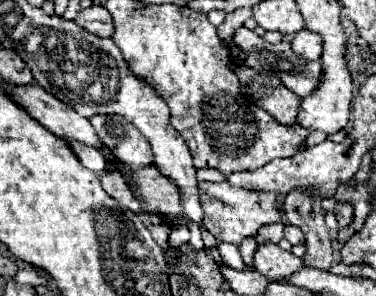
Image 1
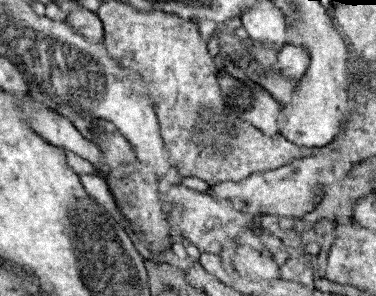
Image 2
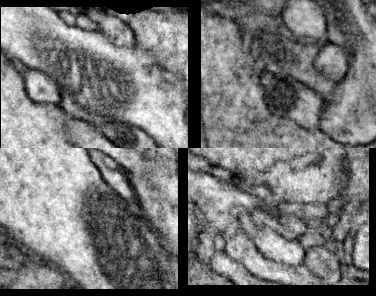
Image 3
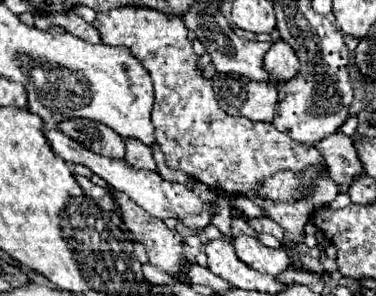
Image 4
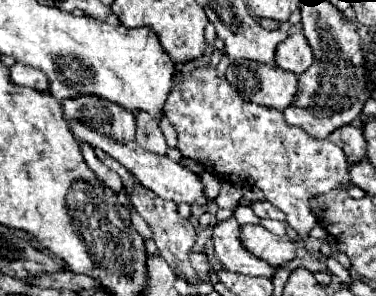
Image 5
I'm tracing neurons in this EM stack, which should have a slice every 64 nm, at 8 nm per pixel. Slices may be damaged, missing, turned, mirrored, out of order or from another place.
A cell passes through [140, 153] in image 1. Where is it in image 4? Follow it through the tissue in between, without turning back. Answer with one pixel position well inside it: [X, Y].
[102, 139]

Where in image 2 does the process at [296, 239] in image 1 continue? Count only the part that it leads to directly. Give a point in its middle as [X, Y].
[269, 241]

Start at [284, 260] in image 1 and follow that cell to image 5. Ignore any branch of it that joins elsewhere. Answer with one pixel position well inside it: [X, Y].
[279, 251]

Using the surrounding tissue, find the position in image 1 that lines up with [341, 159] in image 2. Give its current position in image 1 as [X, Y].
[356, 144]

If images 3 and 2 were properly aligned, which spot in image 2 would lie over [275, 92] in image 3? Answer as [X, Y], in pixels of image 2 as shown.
[231, 93]

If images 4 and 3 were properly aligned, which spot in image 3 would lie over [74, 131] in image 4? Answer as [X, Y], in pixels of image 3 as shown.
[107, 130]

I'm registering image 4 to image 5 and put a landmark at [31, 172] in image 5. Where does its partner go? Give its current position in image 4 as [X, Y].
[19, 191]

